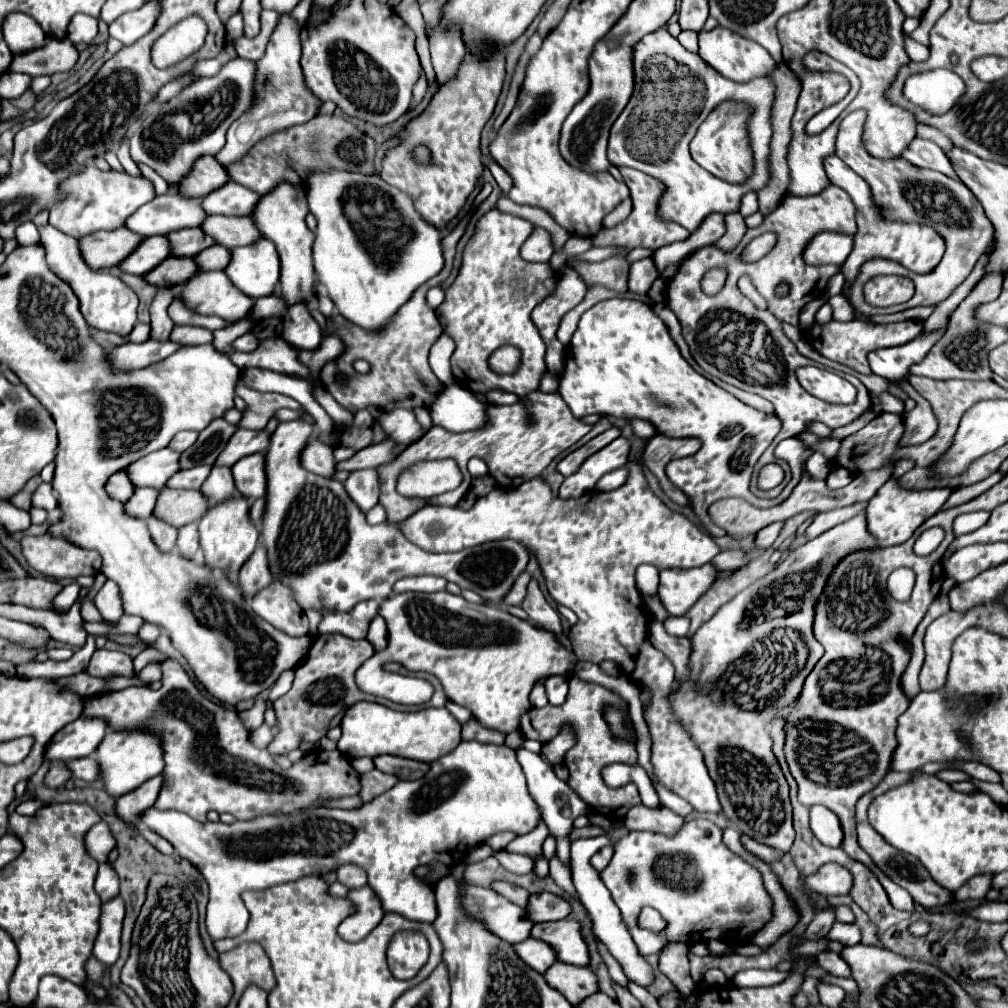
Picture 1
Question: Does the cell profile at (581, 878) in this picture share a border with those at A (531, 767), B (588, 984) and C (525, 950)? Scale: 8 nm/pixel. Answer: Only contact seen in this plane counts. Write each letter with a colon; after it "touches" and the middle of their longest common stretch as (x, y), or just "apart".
A: touches (570, 855)
B: apart
C: apart

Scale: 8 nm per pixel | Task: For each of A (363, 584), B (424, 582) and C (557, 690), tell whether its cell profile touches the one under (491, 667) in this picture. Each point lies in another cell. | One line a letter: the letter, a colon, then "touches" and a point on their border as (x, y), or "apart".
A: touches (386, 597)
B: touches (419, 592)
C: touches (557, 674)

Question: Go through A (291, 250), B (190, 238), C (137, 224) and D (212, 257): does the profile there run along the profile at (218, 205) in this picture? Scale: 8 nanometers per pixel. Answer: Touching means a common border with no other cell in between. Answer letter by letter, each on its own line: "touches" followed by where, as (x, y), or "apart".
A: touches (255, 205)
B: apart
C: touches (202, 207)
D: apart

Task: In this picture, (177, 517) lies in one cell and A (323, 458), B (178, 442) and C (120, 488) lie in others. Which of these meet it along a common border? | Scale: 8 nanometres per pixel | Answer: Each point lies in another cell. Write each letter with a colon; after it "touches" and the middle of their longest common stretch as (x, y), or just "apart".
A: apart
B: apart
C: apart

